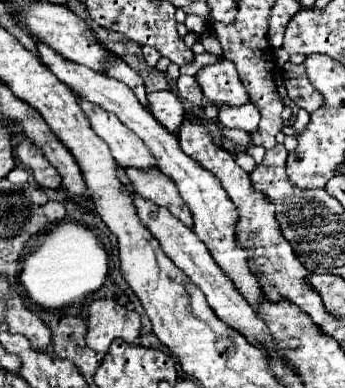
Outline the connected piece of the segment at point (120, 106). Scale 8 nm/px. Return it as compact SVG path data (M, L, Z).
M38 41L38 51L42 53L42 63L62 81L66 83L74 93L86 97L88 101L100 105L102 109L114 113L128 129L132 129L142 141L144 145L150 149L152 157L158 161L158 169L170 177L178 191L180 191L180 197L184 199L184 203L188 205L188 209L192 211L192 221L194 221L194 233L206 243L206 247L210 249L214 261L220 265L220 269L234 281L236 289L242 293L242 297L256 309L256 303L258 299L264 295L262 289L260 289L260 283L258 279L254 277L254 271L248 267L248 259L250 255L236 243L236 233L234 233L234 227L236 227L236 209L230 201L230 197L226 195L222 183L218 181L218 177L214 177L212 173L208 173L206 169L202 169L202 165L198 165L192 157L188 157L180 143L178 143L178 137L174 133L170 133L166 127L158 125L158 121L154 121L152 113L140 105L132 93L130 87L126 87L122 81L116 81L116 79L110 79L106 77L104 73L98 73L90 67L82 67L78 63L72 63L72 61L66 61L64 57L58 57L58 53L52 53L50 47L42 45Z

